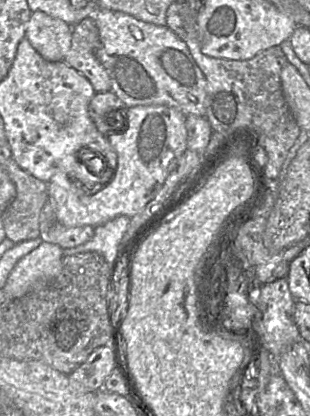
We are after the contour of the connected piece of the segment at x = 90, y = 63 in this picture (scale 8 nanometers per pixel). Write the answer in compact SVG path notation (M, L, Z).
M87 17L72 26L71 47L63 62L87 78L96 93L111 92L109 75L96 56L99 47L100 38L98 28L93 18Z

